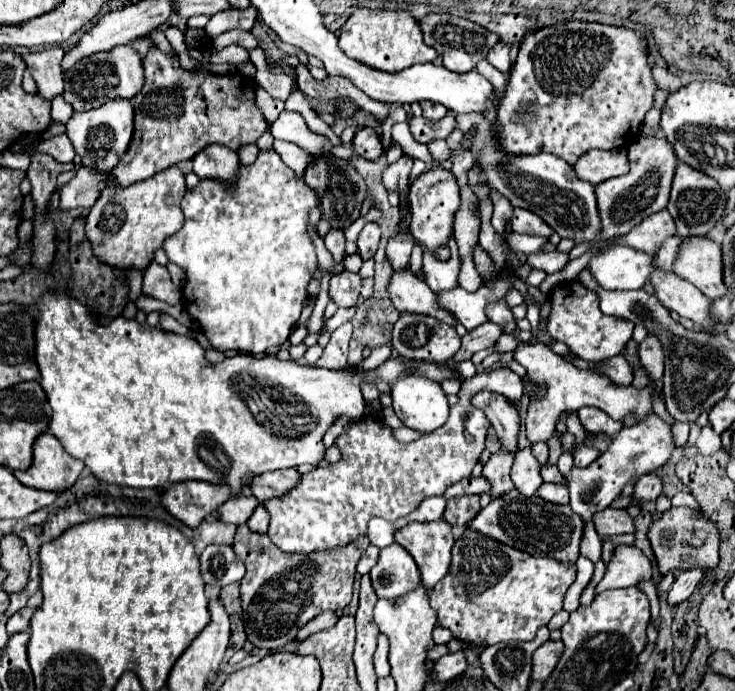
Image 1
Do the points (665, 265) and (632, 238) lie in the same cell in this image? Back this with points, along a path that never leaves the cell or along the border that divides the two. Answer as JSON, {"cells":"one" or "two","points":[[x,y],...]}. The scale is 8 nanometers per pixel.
{"cells":"two","points":[[654,256],[660,250],[662,243],[666,239],[669,239],[670,237],[672,237],[672,235],[677,234]]}

